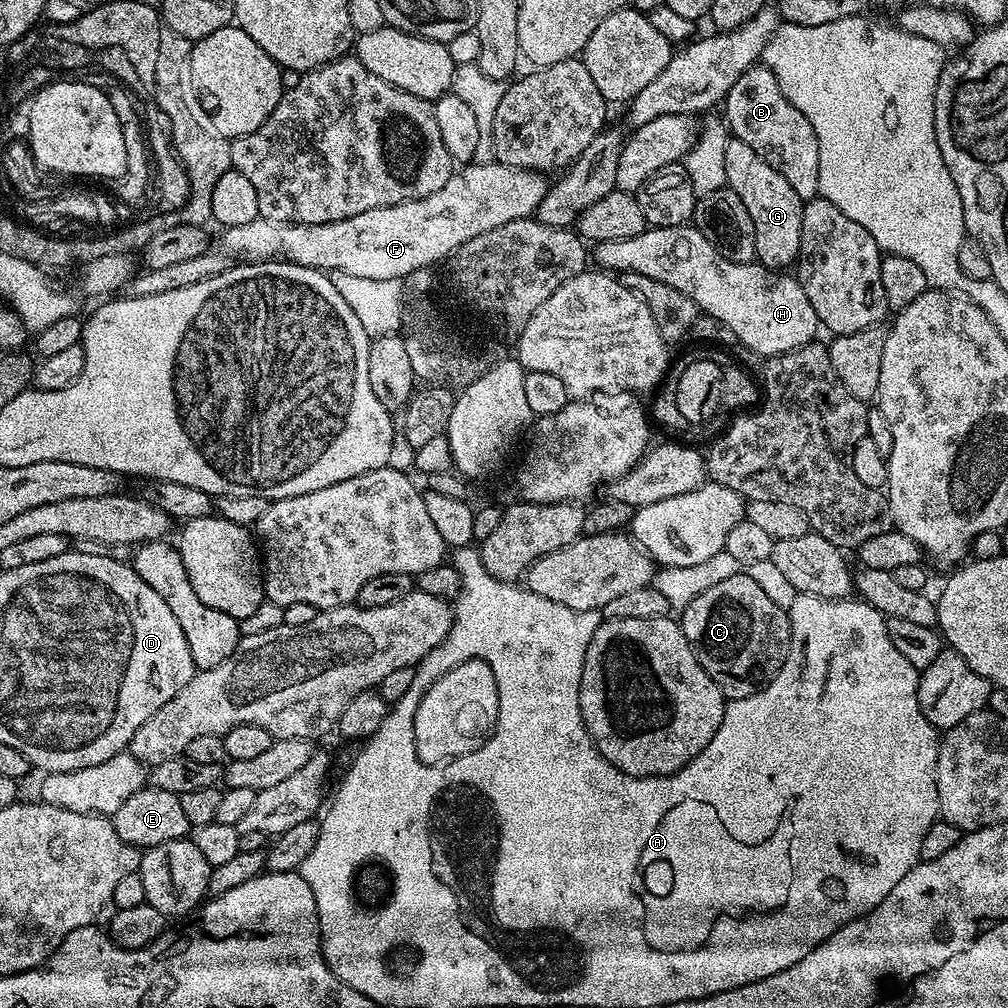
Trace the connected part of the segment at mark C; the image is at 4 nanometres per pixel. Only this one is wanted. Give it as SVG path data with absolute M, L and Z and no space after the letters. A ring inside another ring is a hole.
M741 571L734 578L726 578L718 582L718 586L710 586L694 598L682 609L678 616L680 629L692 644L698 662L714 678L714 682L724 692L728 700L746 698L763 688L768 681L773 680L780 667L786 662L788 652L792 649L792 627L788 621L785 609L774 606L770 598L762 591L762 586L754 582L745 572Z

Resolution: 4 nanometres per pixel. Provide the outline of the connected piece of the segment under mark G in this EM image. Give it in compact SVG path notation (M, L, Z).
M729 138L726 142L726 186L742 198L750 222L754 222L754 242L756 243L756 260L769 270L784 270L795 265L796 255L800 252L802 238L802 210L804 201L794 194L794 186L778 174L746 142Z

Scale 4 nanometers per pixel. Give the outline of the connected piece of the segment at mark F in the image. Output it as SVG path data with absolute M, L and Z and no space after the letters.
M472 162L453 171L446 186L434 190L434 194L426 194L426 198L366 210L366 214L354 214L354 218L310 225L279 224L261 218L246 222L246 226L224 228L223 251L229 257L240 256L236 258L252 262L280 257L329 273L404 280L419 268L431 269L435 260L447 261L453 252L470 242L470 238L478 238L478 234L486 234L486 230L506 226L506 222L529 219L549 187L549 177L539 172L511 168L499 162Z

